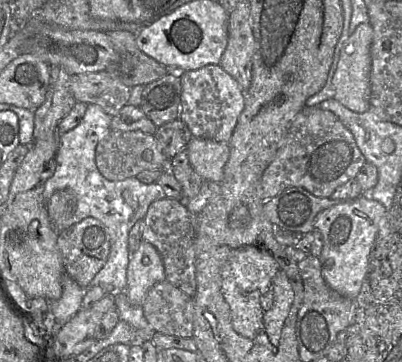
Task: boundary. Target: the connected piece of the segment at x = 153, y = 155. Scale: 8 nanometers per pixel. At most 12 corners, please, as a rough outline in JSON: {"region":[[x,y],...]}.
{"region":[[114,130],[98,142],[106,179],[168,169],[155,135]]}

